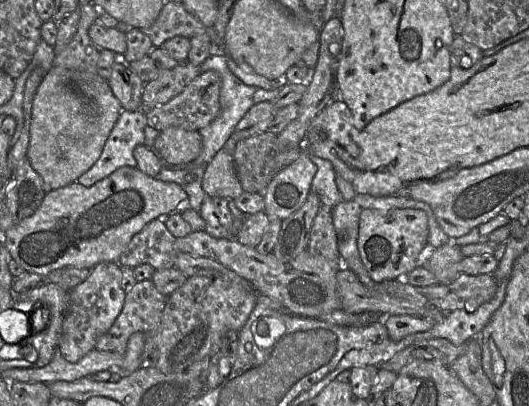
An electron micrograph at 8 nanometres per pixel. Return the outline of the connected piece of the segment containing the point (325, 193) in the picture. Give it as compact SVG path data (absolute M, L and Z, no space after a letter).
M310 153L312 162L317 166L317 172L311 183L311 191L316 193L321 205L333 209L343 198L336 184L336 171L329 160Z

